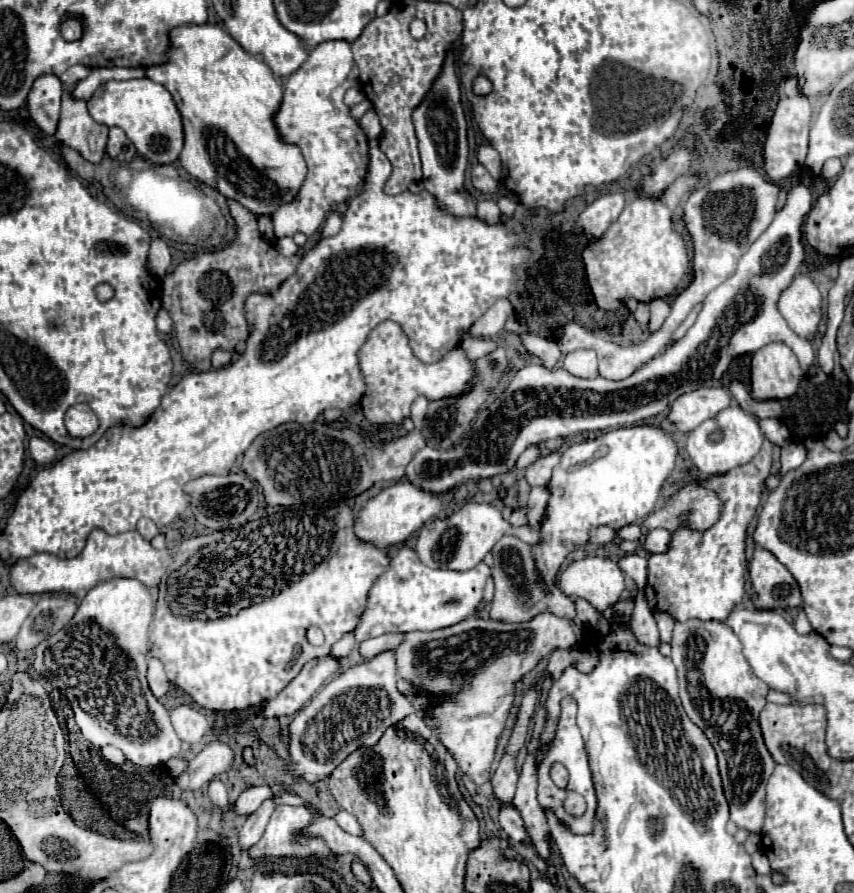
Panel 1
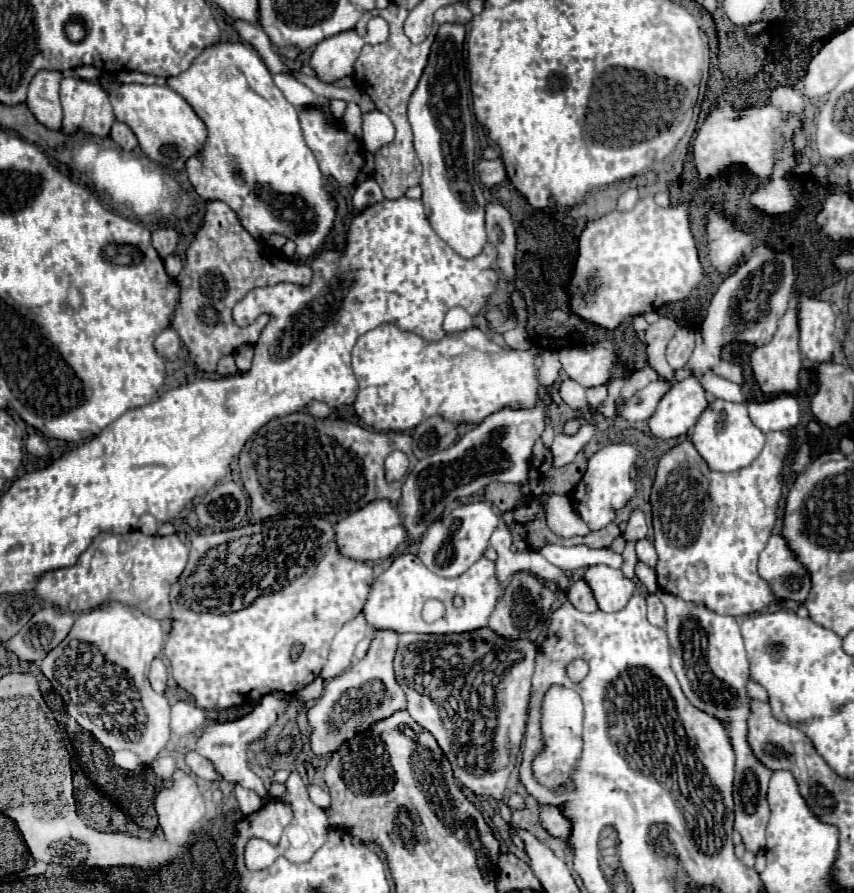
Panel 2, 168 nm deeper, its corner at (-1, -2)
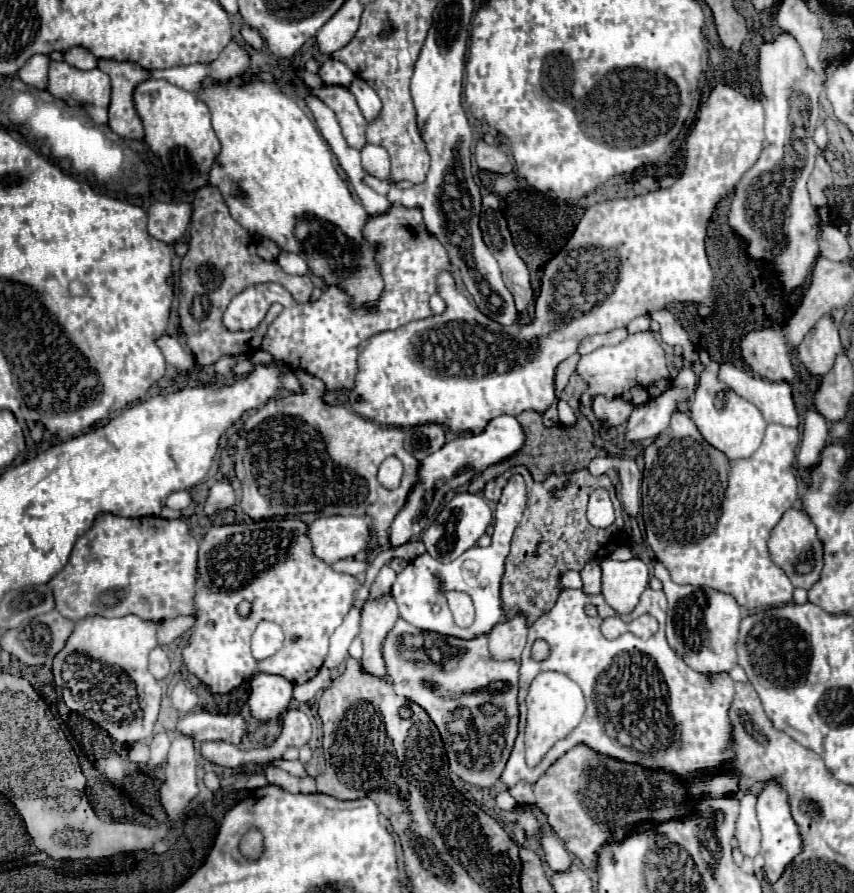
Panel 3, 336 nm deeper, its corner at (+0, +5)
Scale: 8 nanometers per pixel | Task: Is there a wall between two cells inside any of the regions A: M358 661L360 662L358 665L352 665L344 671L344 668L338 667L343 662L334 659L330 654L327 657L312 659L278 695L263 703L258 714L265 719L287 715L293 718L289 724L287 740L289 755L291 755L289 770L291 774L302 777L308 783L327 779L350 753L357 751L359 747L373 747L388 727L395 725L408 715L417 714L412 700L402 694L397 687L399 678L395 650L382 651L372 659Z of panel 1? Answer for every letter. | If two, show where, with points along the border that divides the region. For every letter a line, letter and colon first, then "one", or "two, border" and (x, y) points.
A: two, border (340, 668), (315, 693), (292, 717)

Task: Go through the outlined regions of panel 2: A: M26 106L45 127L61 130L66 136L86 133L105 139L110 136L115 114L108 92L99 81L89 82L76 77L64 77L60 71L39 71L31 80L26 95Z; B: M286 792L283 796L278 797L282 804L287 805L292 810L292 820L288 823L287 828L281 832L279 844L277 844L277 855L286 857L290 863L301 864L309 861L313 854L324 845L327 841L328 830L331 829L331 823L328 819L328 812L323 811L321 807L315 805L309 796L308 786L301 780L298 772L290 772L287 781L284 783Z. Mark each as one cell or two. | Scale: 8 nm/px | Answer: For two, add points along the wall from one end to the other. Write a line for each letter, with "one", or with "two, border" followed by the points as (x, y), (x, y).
A: two, border (64, 77), (59, 83), (61, 129)
B: one

